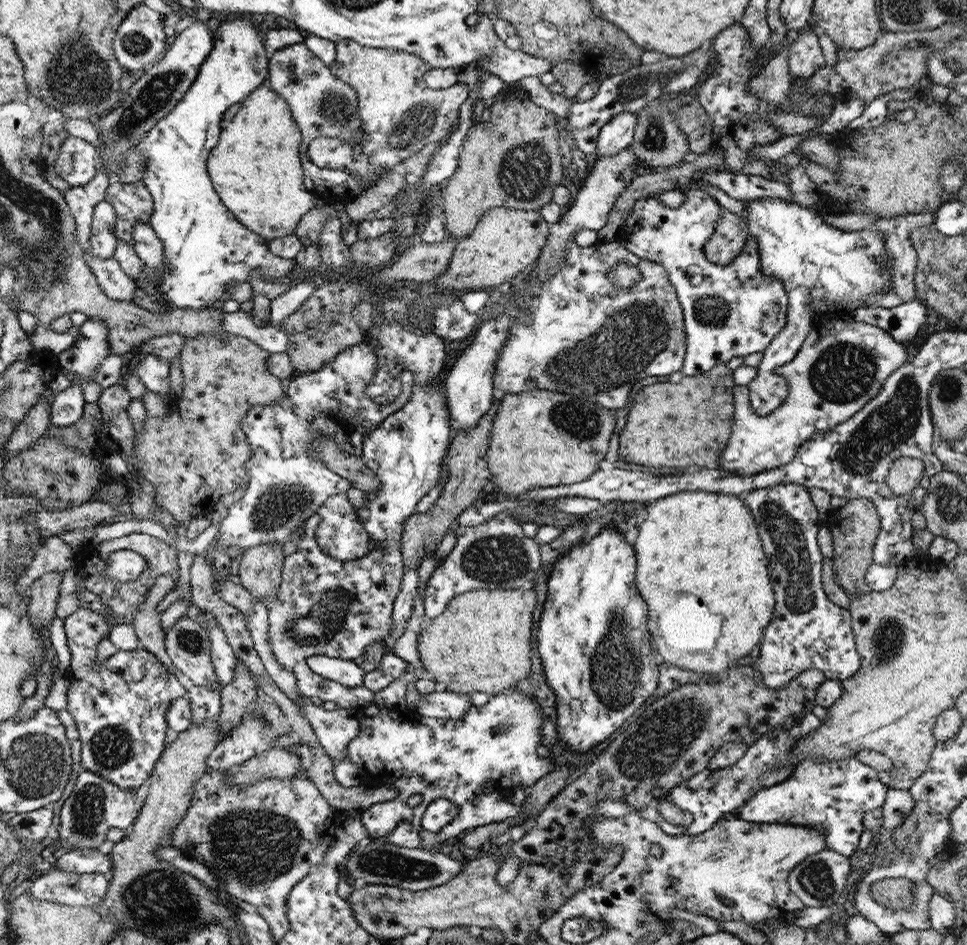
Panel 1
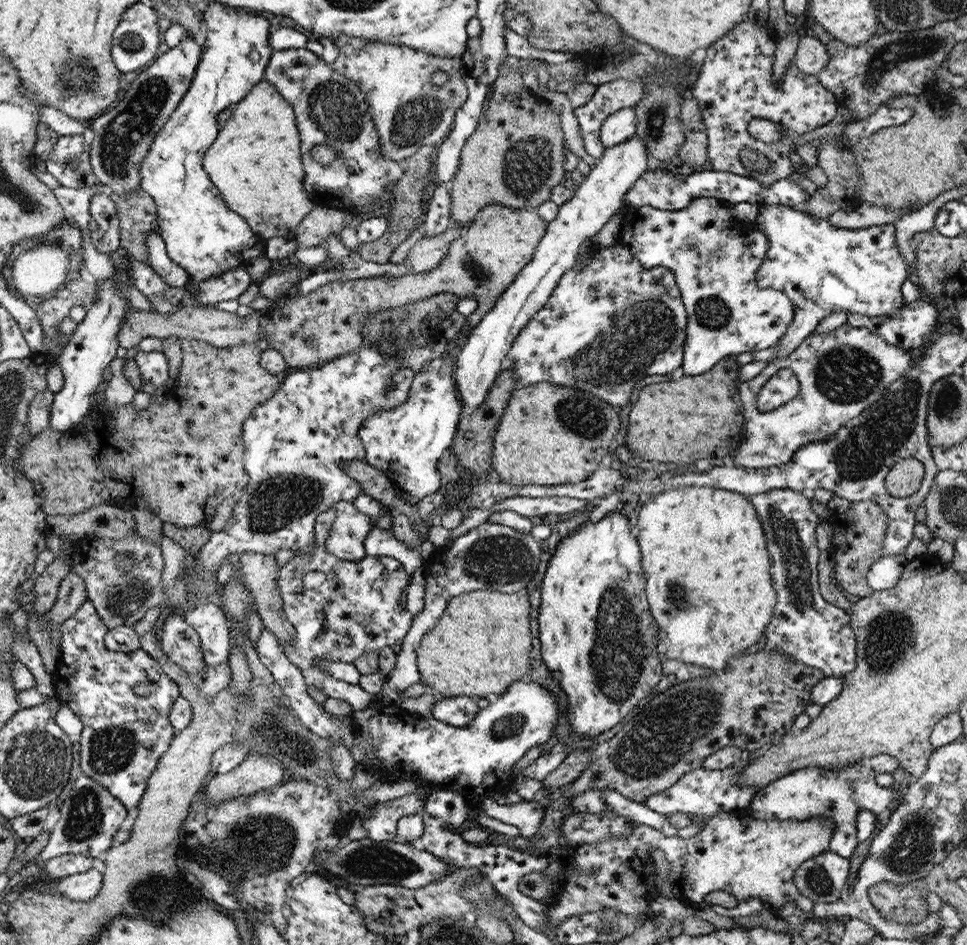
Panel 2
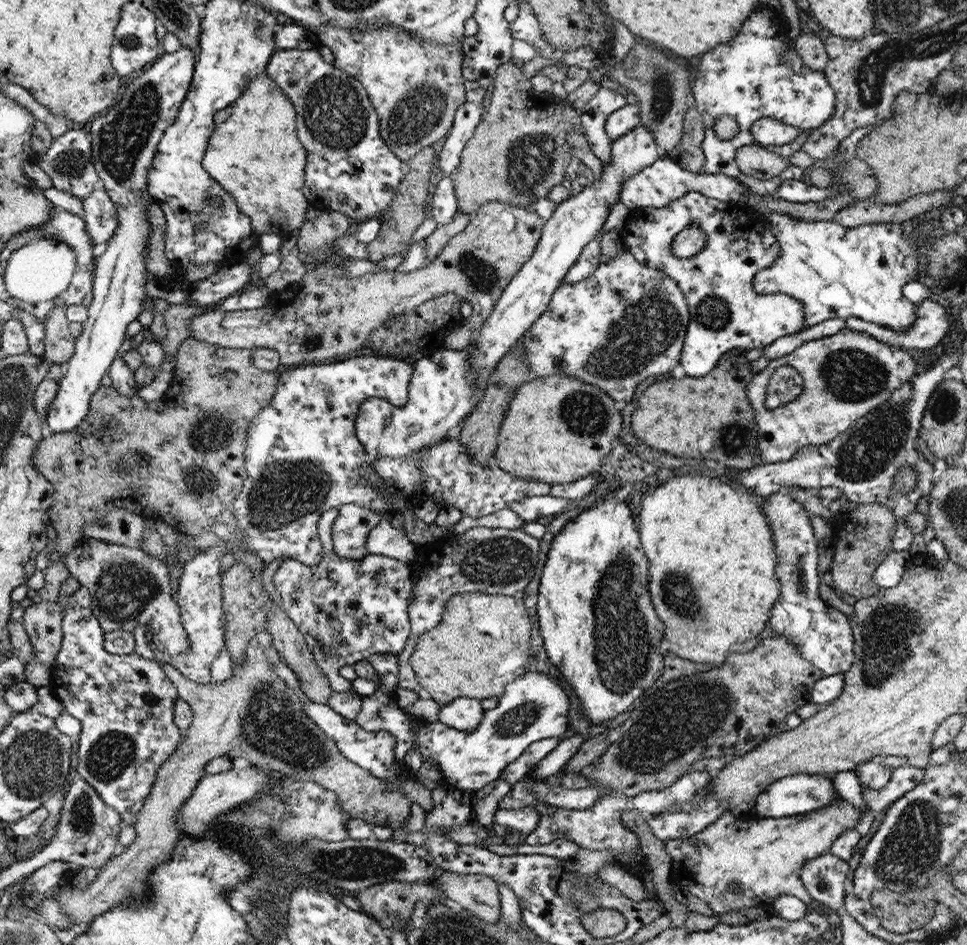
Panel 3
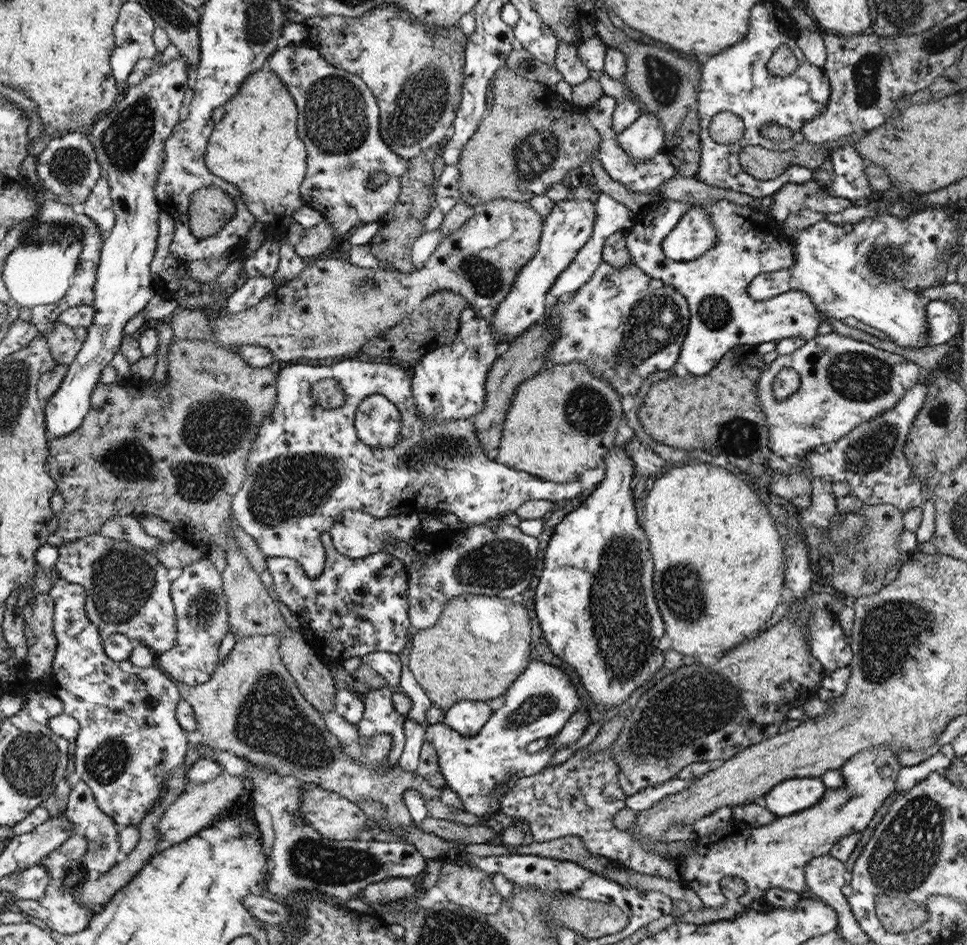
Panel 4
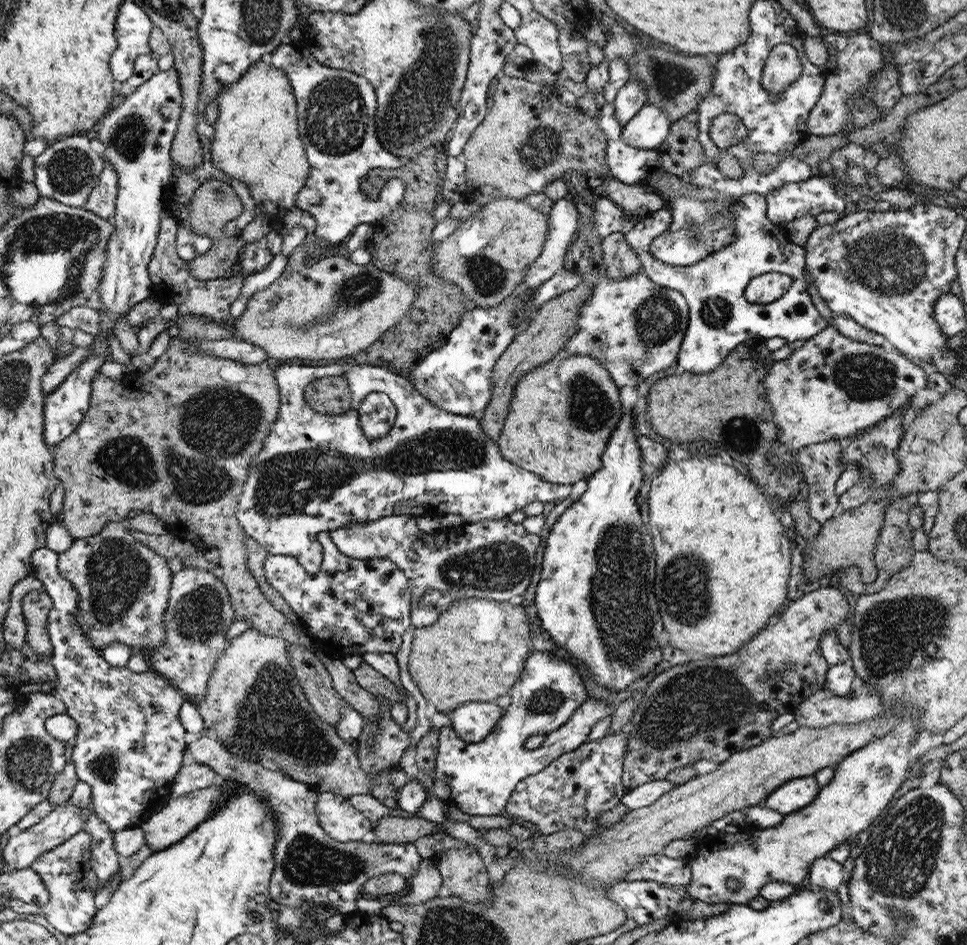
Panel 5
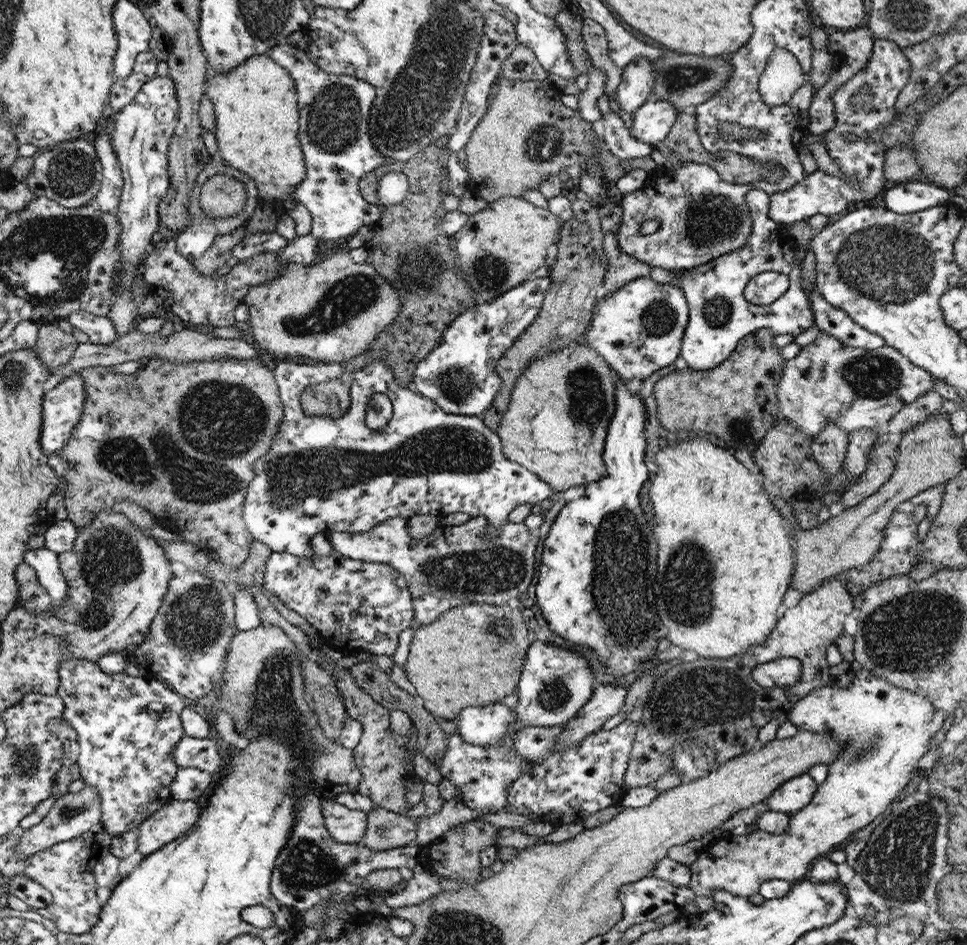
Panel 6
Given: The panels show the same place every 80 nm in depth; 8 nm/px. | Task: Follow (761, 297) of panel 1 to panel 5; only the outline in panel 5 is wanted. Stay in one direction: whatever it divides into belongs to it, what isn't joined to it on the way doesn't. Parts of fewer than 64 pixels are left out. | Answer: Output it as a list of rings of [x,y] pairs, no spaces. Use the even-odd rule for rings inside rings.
[[[750,193],[741,198],[738,202],[737,218],[733,225],[735,226],[735,237],[730,244],[716,251],[704,259],[704,261],[690,266],[670,266],[664,264],[650,253],[649,246],[654,238],[665,233],[671,225],[673,214],[671,210],[664,205],[658,211],[646,215],[637,221],[636,225],[628,228],[625,233],[625,239],[632,250],[642,262],[641,272],[649,276],[660,286],[679,290],[686,298],[690,298],[690,330],[686,330],[686,342],[682,342],[680,364],[686,371],[694,374],[704,374],[716,370],[718,365],[725,361],[725,358],[741,345],[744,341],[750,341],[757,338],[785,338],[787,342],[795,340],[808,340],[816,334],[821,333],[828,324],[816,309],[810,295],[808,295],[805,281],[806,251],[804,247],[792,244],[790,238],[786,238],[783,232],[779,232],[779,224],[772,222],[767,214],[767,200],[765,195]],[[764,273],[780,273],[790,275],[793,278],[793,284],[784,296],[778,300],[766,304],[751,303],[745,297],[745,289],[749,282]]]

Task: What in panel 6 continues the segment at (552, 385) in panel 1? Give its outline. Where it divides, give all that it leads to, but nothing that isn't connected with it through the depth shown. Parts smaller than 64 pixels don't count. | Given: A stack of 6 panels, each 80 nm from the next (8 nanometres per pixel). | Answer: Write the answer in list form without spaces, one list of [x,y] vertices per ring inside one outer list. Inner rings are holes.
[[[650,276],[636,278],[616,292],[601,293],[597,304],[586,332],[588,336],[582,335],[579,340],[597,350],[620,379],[628,382],[634,376],[646,380],[678,358],[688,322],[688,304],[681,287],[656,282]]]

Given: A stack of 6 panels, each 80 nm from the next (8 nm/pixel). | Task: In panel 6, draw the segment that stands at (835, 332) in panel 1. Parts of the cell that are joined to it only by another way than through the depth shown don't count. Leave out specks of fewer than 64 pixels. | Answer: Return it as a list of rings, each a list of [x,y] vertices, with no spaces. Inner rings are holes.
[[[820,331],[810,344],[801,347],[801,351],[794,358],[785,361],[782,378],[776,385],[777,400],[780,403],[777,422],[786,419],[809,437],[816,438],[828,425],[838,425],[849,433],[858,429],[885,427],[906,404],[933,390],[934,381],[929,372],[910,362],[909,358],[894,347],[884,345],[874,350],[866,350],[845,346],[845,343],[834,338],[832,334]]]

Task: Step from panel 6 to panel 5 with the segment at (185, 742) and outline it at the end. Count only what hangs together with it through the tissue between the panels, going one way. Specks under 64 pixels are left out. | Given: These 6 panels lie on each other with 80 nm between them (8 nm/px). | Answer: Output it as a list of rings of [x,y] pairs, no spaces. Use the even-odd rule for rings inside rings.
[[[202,737],[200,740],[190,742],[185,748],[192,754],[194,762],[209,766],[219,778],[225,777],[233,782],[240,782],[248,786],[251,791],[258,793],[277,816],[279,841],[275,846],[275,856],[273,857],[276,868],[273,870],[273,879],[269,883],[269,893],[273,902],[292,906],[296,909],[304,903],[333,903],[341,914],[346,916],[356,911],[356,898],[360,897],[360,886],[368,882],[370,878],[378,878],[380,874],[400,874],[408,878],[418,870],[422,860],[424,860],[417,850],[418,842],[412,840],[404,844],[378,844],[362,841],[338,842],[318,823],[318,814],[315,808],[319,792],[316,791],[315,787],[308,783],[298,782],[281,771],[265,769],[252,759],[238,760],[236,757],[232,757],[222,742]]]

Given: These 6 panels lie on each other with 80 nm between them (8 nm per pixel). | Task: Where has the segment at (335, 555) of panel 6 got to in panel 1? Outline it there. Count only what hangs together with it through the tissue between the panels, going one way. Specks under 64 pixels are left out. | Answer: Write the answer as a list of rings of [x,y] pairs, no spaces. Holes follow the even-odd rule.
[[[435,374],[428,387],[413,385],[410,400],[396,412],[390,413],[363,438],[361,458],[366,466],[381,478],[382,484],[379,490],[351,495],[351,501],[365,529],[369,532],[370,541],[376,542],[376,550],[373,546],[368,555],[346,561],[339,561],[325,554],[316,538],[316,529],[323,521],[317,513],[305,522],[297,549],[285,557],[278,595],[276,599],[270,600],[267,606],[268,640],[271,642],[276,660],[284,668],[292,670],[292,674],[297,678],[298,690],[308,699],[317,696],[323,701],[335,702],[340,708],[350,709],[352,712],[371,704],[374,700],[374,694],[364,686],[353,689],[318,675],[309,667],[309,658],[322,654],[329,658],[354,661],[362,657],[373,642],[385,641],[390,635],[394,624],[392,622],[394,602],[401,593],[406,572],[401,553],[401,534],[405,520],[417,513],[417,504],[421,498],[439,484],[441,477],[445,477],[443,463],[451,444],[451,422],[447,407],[449,401],[446,400],[444,388],[441,387],[445,384],[445,380],[440,380],[438,376],[439,374]]]

